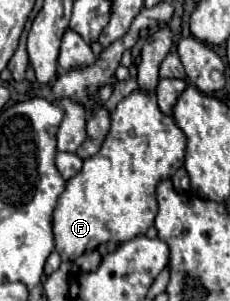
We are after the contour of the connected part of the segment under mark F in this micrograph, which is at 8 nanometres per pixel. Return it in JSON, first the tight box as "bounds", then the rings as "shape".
{"bounds":[53,91,187,259],"shape":[[[133,91],[111,115],[111,129],[101,149],[83,161],[79,175],[67,181],[53,213],[55,249],[61,259],[77,259],[99,243],[125,243],[153,225],[157,215],[157,183],[171,179],[183,167],[187,137],[175,121],[163,115],[153,93]]]}

